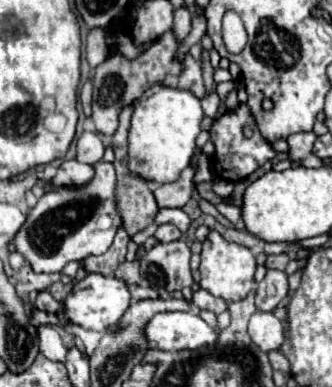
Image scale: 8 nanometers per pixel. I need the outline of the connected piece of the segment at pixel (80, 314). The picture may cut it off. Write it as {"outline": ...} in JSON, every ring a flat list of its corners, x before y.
{"outline":[[88,274,84,280,74,284,72,292,64,302,64,320,60,316,50,316,50,324,80,324,88,330,106,330,120,322,130,306,130,290,124,280,104,274]]}

